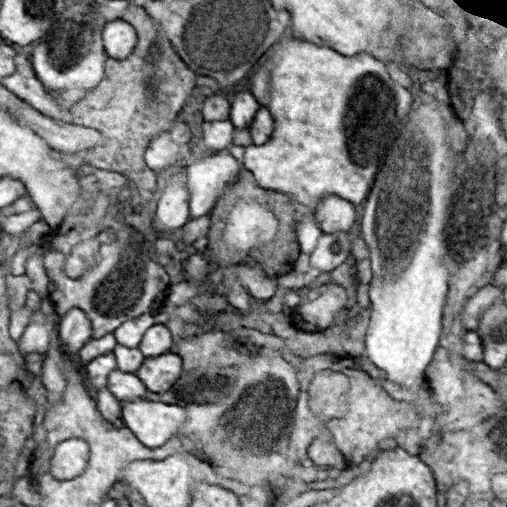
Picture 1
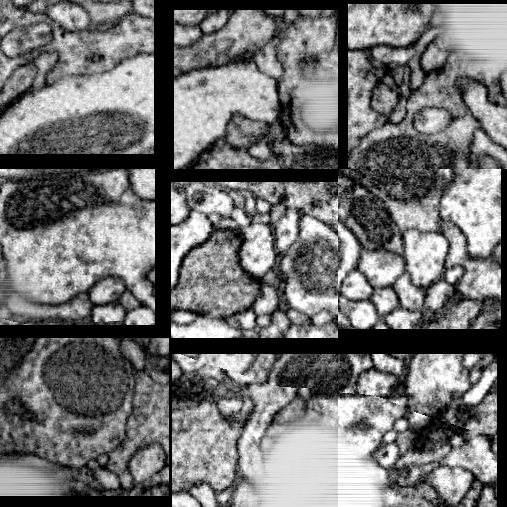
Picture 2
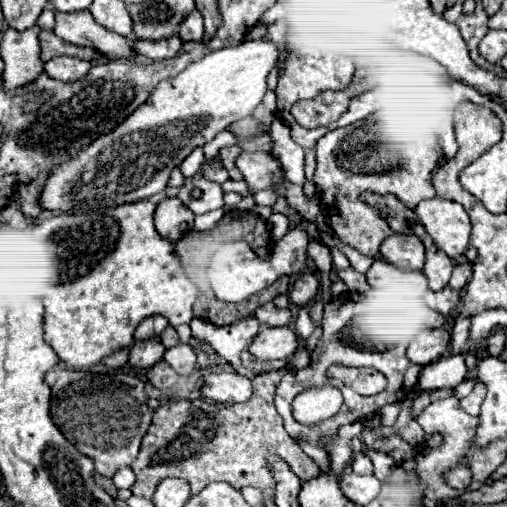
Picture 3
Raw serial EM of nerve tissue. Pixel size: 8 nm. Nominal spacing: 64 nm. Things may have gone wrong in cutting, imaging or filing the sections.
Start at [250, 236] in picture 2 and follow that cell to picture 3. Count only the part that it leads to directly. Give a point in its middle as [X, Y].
[278, 224]

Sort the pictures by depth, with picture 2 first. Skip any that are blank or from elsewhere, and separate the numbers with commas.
2, 1, 3

